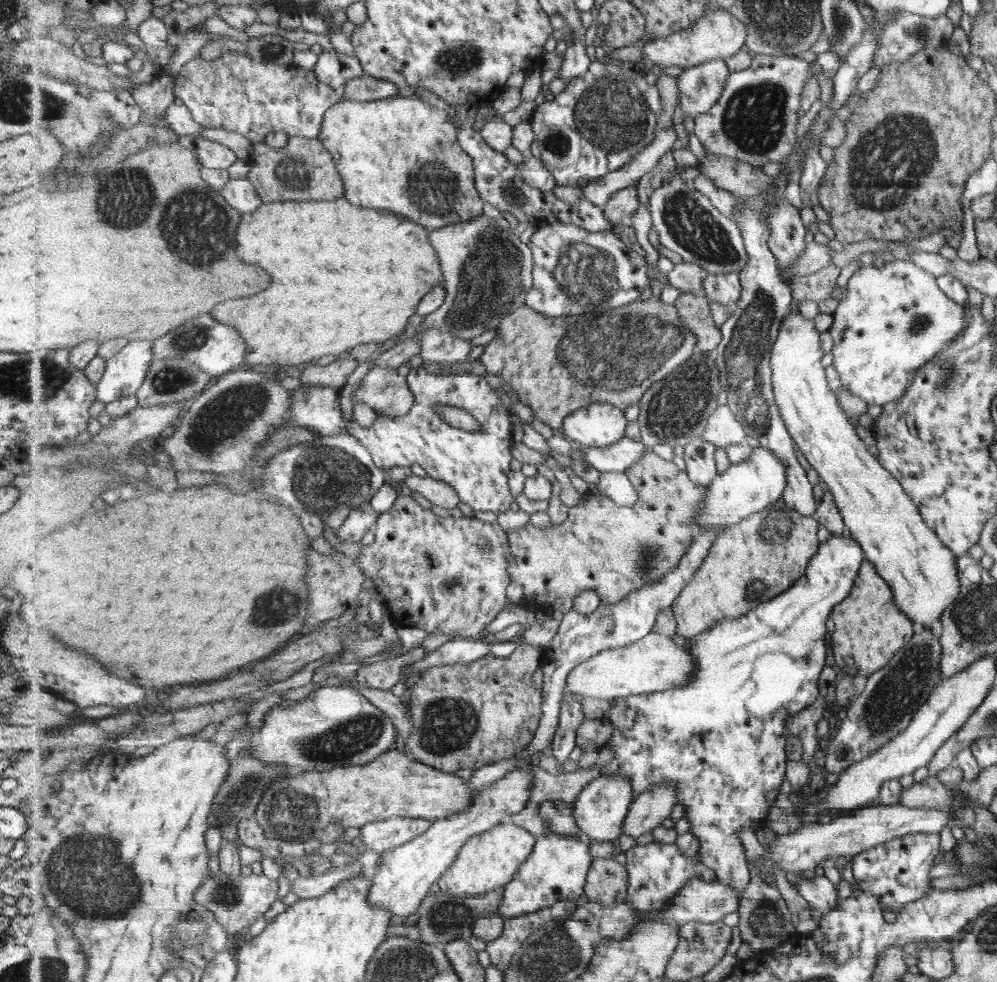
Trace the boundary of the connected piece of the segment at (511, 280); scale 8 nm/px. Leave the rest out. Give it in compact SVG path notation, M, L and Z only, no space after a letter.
M481 214L469 222L431 231L430 241L442 262L447 298L441 308L423 318L415 336L381 354L385 366L393 369L421 354L419 337L425 327L445 329L470 340L487 332L487 329L499 328L507 316L527 305L527 296L531 288L535 289L535 252L530 243L524 244L515 235L515 228L511 228L504 218L495 219Z

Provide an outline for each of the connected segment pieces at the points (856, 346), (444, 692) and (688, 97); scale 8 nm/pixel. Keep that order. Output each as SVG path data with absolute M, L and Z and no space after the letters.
M895 259L885 262L881 268L862 266L850 277L846 290L847 295L833 313L834 322L829 330L834 342L832 365L839 374L843 388L861 397L867 404L883 406L901 398L905 388L915 378L917 368L945 350L951 340L965 330L963 306L952 301L936 285L936 278L931 273L909 260Z
M521 643L515 652L507 658L493 658L473 663L455 663L429 668L411 689L410 716L413 731L407 739L407 752L422 764L430 765L443 772L454 773L461 768L493 765L499 761L516 757L523 753L536 736L543 718L542 690L533 683L533 676L542 666L543 647L531 647Z
M723 59L707 61L681 72L677 76L677 85L678 103L681 103L683 113L695 119L709 111L721 97L729 75L731 73Z

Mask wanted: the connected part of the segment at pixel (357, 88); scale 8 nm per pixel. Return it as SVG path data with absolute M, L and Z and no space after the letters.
M365 72L363 76L345 84L343 98L354 101L372 101L386 99L400 95L395 83L375 78Z

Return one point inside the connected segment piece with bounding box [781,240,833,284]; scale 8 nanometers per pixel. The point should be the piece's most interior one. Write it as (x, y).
(817, 256)

